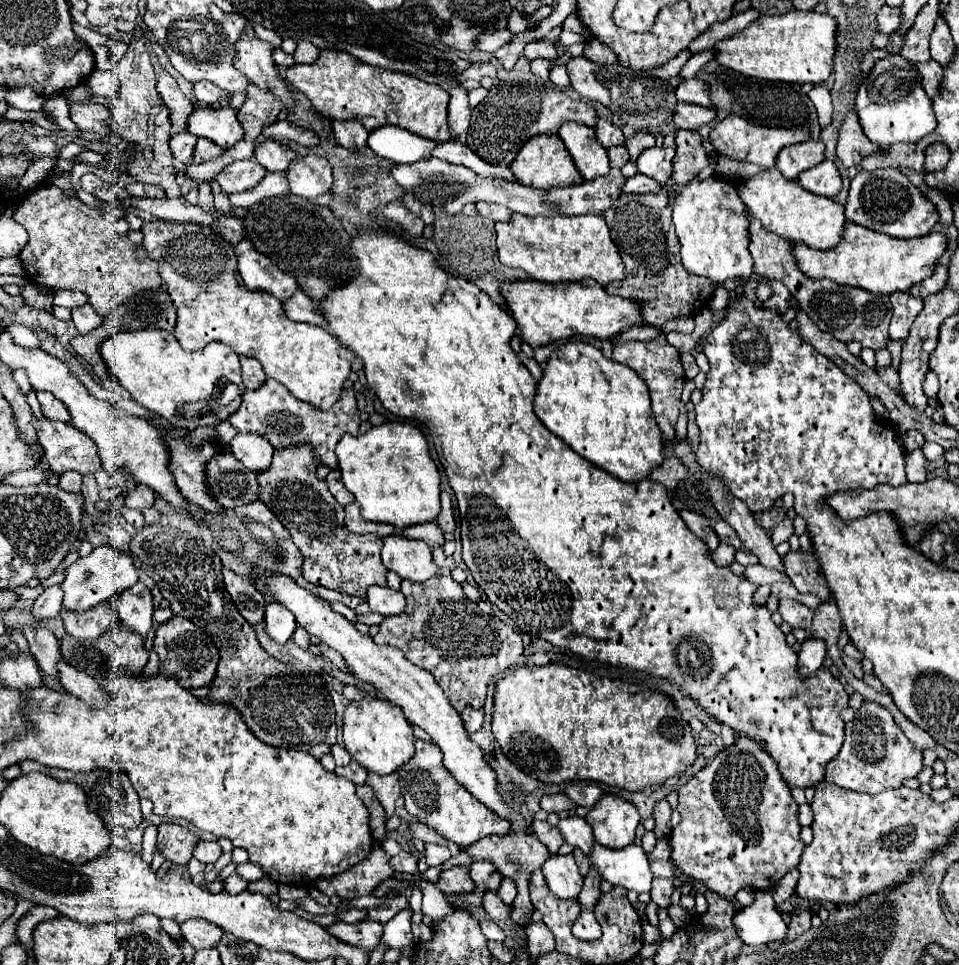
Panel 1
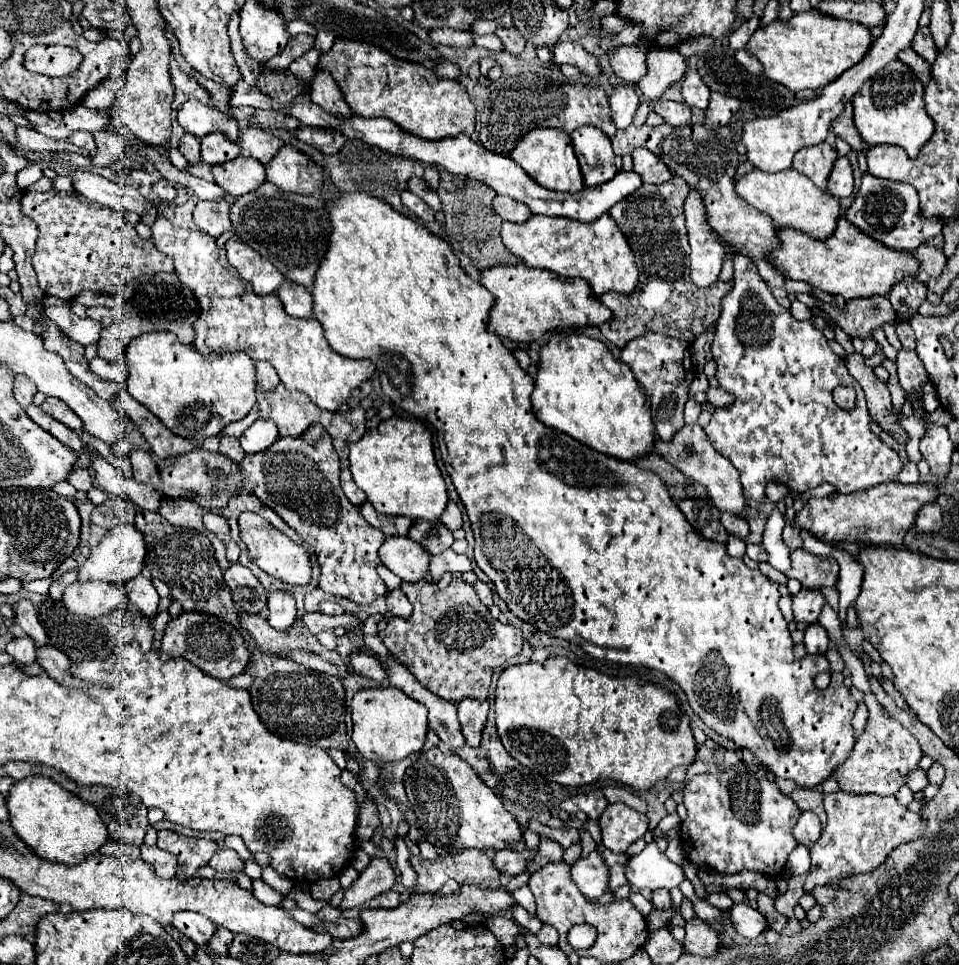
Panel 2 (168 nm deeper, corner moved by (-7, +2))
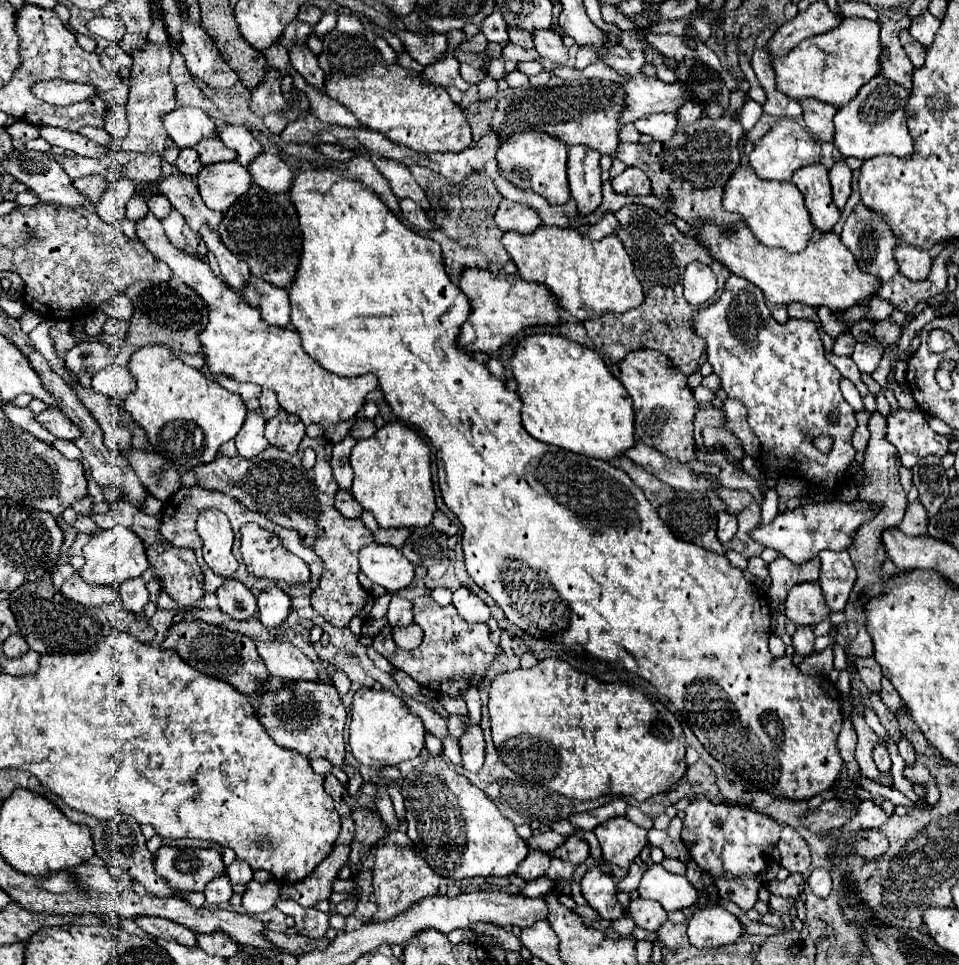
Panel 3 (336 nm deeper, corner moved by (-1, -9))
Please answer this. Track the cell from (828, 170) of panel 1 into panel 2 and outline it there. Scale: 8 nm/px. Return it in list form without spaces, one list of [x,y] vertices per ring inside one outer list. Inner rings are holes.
[[[839,157],[835,161],[827,187],[829,187],[829,193],[837,199],[849,197],[853,193],[853,169],[851,169],[851,163],[847,157]]]

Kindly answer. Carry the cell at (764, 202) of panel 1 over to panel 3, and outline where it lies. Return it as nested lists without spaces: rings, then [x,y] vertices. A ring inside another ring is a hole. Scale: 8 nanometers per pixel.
[[[737,168],[723,192],[723,208],[739,212],[747,226],[753,230],[757,240],[765,246],[779,246],[789,252],[801,252],[807,248],[815,228],[809,220],[805,200],[793,182],[771,182],[761,180],[751,168]]]

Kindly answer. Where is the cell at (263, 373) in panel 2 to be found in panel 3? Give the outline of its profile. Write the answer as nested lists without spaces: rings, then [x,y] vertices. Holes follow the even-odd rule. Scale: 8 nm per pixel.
[[[263,390],[259,396],[259,404],[261,404],[261,412],[265,418],[271,418],[277,414],[279,404],[277,404],[277,396],[273,390]]]

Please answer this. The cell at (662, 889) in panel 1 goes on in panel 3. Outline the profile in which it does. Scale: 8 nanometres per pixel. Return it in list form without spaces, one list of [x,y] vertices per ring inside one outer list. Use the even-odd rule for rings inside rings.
[[[645,898],[631,900],[627,914],[635,920],[637,926],[645,930],[657,930],[667,920],[667,912],[661,908],[661,904],[657,904],[655,900],[645,900]]]

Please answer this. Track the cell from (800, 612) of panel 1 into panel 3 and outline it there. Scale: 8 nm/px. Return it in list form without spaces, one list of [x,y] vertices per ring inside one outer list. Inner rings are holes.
[[[815,582],[797,584],[787,594],[785,616],[797,626],[815,626],[825,620],[829,612],[821,586]]]

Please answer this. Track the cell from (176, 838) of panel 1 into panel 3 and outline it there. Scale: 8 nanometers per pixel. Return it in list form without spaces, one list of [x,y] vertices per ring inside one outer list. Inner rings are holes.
[[[161,846],[155,854],[155,872],[161,876],[169,888],[179,894],[203,890],[205,884],[225,872],[221,854],[213,848],[173,848]]]

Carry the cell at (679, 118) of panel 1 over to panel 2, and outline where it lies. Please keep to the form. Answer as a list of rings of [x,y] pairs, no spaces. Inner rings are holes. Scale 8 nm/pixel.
[[[659,99],[653,107],[653,111],[657,115],[663,117],[665,123],[669,125],[687,125],[691,121],[691,109],[687,107],[687,103],[677,103],[677,101],[665,101]]]

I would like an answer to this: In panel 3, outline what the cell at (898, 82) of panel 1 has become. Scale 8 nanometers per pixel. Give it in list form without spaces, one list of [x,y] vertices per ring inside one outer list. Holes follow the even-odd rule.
[[[877,74],[857,96],[839,108],[835,116],[835,146],[843,156],[855,156],[859,160],[869,160],[879,154],[893,154],[897,158],[909,158],[913,154],[913,138],[909,136],[909,128],[905,124],[905,104],[909,100],[909,92],[893,80]]]

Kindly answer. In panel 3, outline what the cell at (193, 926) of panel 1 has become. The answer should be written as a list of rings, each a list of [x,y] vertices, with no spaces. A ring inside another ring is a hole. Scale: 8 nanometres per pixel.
[[[141,916],[135,920],[145,932],[149,932],[155,938],[161,940],[175,940],[179,944],[185,946],[197,946],[197,934],[189,932],[189,928],[185,928],[183,924],[173,924],[173,920],[165,920],[165,918],[155,918],[155,916]]]

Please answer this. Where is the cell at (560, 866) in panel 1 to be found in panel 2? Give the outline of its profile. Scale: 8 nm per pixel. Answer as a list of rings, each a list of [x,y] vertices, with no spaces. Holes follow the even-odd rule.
[[[593,851],[589,857],[579,859],[575,865],[571,865],[573,881],[577,883],[579,891],[589,899],[599,899],[603,893],[609,891],[607,873],[609,867],[605,865],[605,859],[599,851]]]

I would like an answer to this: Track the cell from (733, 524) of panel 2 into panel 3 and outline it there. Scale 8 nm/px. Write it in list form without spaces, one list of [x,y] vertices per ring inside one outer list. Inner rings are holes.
[[[719,512],[719,526],[717,526],[717,536],[721,544],[727,544],[735,534],[737,534],[737,518],[729,512]]]

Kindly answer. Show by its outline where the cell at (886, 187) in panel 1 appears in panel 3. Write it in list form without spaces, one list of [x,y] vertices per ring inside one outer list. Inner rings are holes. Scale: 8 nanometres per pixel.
[[[857,204],[853,208],[853,212],[849,214],[847,222],[843,224],[841,240],[853,252],[853,256],[859,262],[861,270],[881,278],[881,282],[891,280],[899,272],[899,264],[897,264],[897,260],[893,256],[893,252],[895,252],[895,248],[899,244],[899,238],[893,234],[893,230],[889,228],[889,222],[879,212],[873,212],[871,208],[867,208],[863,204]]]

